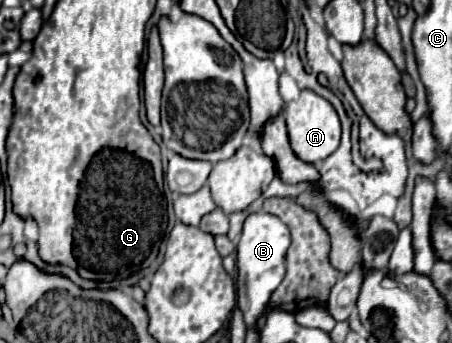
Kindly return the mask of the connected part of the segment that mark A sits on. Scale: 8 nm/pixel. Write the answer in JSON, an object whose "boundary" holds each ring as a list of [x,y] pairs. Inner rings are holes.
{"boundary":[[[303,90],[297,100],[289,102],[287,108],[283,110],[283,116],[287,120],[291,148],[299,160],[303,160],[307,164],[315,164],[319,160],[325,160],[329,154],[333,154],[337,150],[339,138],[341,138],[339,116],[337,116],[335,108],[325,98],[315,94],[313,90]]]}

